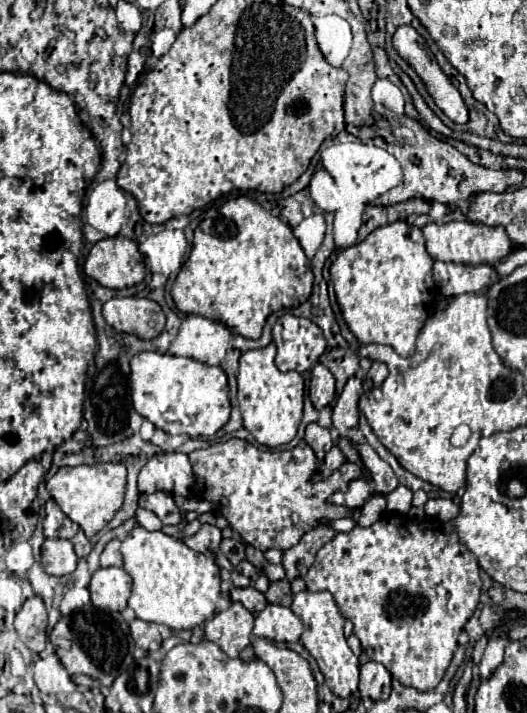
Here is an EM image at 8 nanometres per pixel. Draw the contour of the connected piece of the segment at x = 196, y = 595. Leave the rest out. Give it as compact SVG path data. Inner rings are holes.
M140 525L134 527L132 533L128 533L128 537L122 541L122 557L124 557L126 573L134 579L128 607L134 609L138 619L162 623L178 631L178 629L194 629L196 625L202 625L214 617L216 603L220 597L220 567L216 565L214 559L198 551L192 551L182 541L172 539L162 531L146 531Z

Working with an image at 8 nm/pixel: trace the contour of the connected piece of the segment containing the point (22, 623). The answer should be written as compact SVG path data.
M40 597L28 599L18 611L16 621L14 621L14 627L20 639L34 653L42 653L46 647L46 625L48 625L48 615Z

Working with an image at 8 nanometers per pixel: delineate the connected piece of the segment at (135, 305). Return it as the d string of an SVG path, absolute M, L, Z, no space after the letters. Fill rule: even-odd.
M112 297L102 305L102 313L106 313L106 323L112 329L136 335L144 341L156 339L166 323L160 305L140 297Z

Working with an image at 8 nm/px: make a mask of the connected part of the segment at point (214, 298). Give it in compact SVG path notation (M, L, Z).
M238 197L226 201L216 217L204 219L198 225L198 229L194 231L190 257L182 265L170 293L182 313L202 315L212 321L220 321L236 335L242 335L246 339L260 339L268 315L280 309L298 307L302 303L302 295L306 301L312 293L312 281L312 265L308 263L308 257L296 241L292 229L278 217L270 215L256 201L248 197Z

